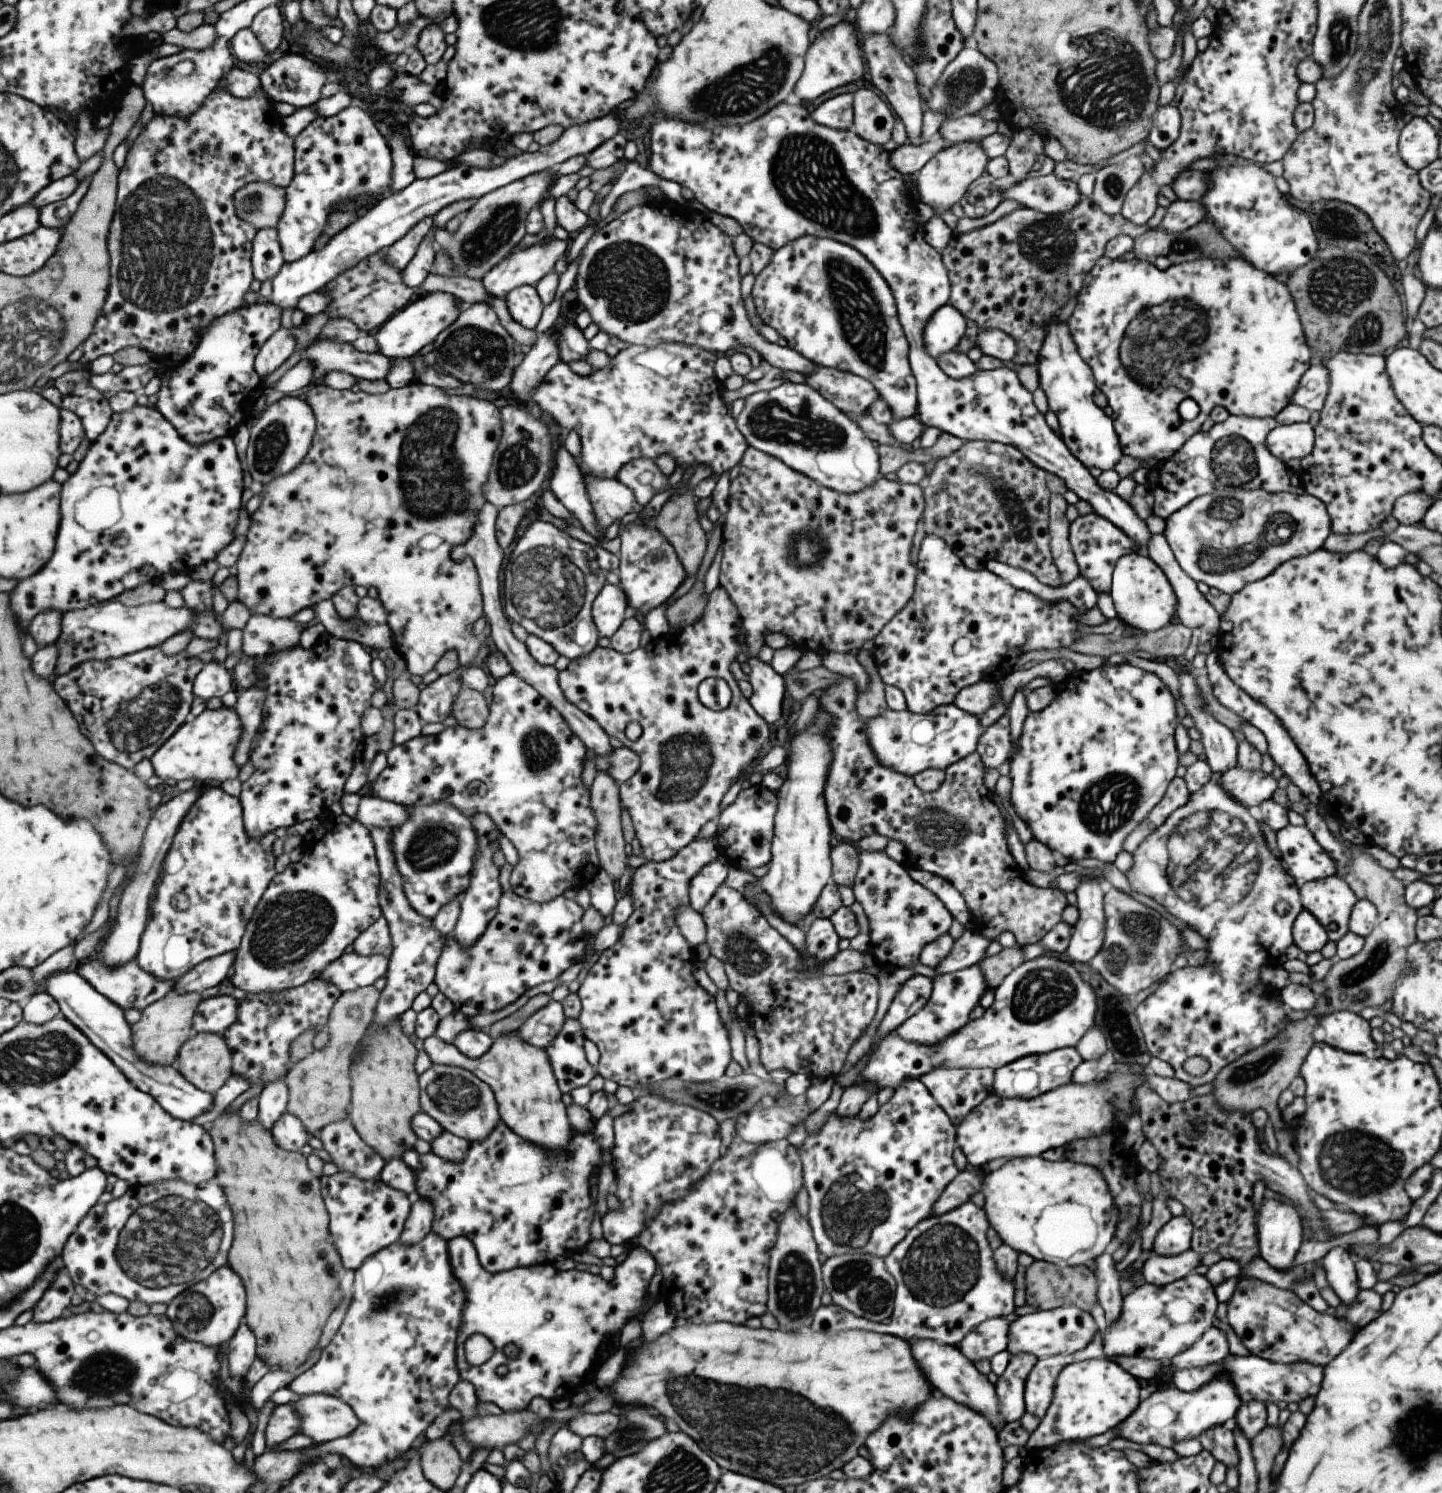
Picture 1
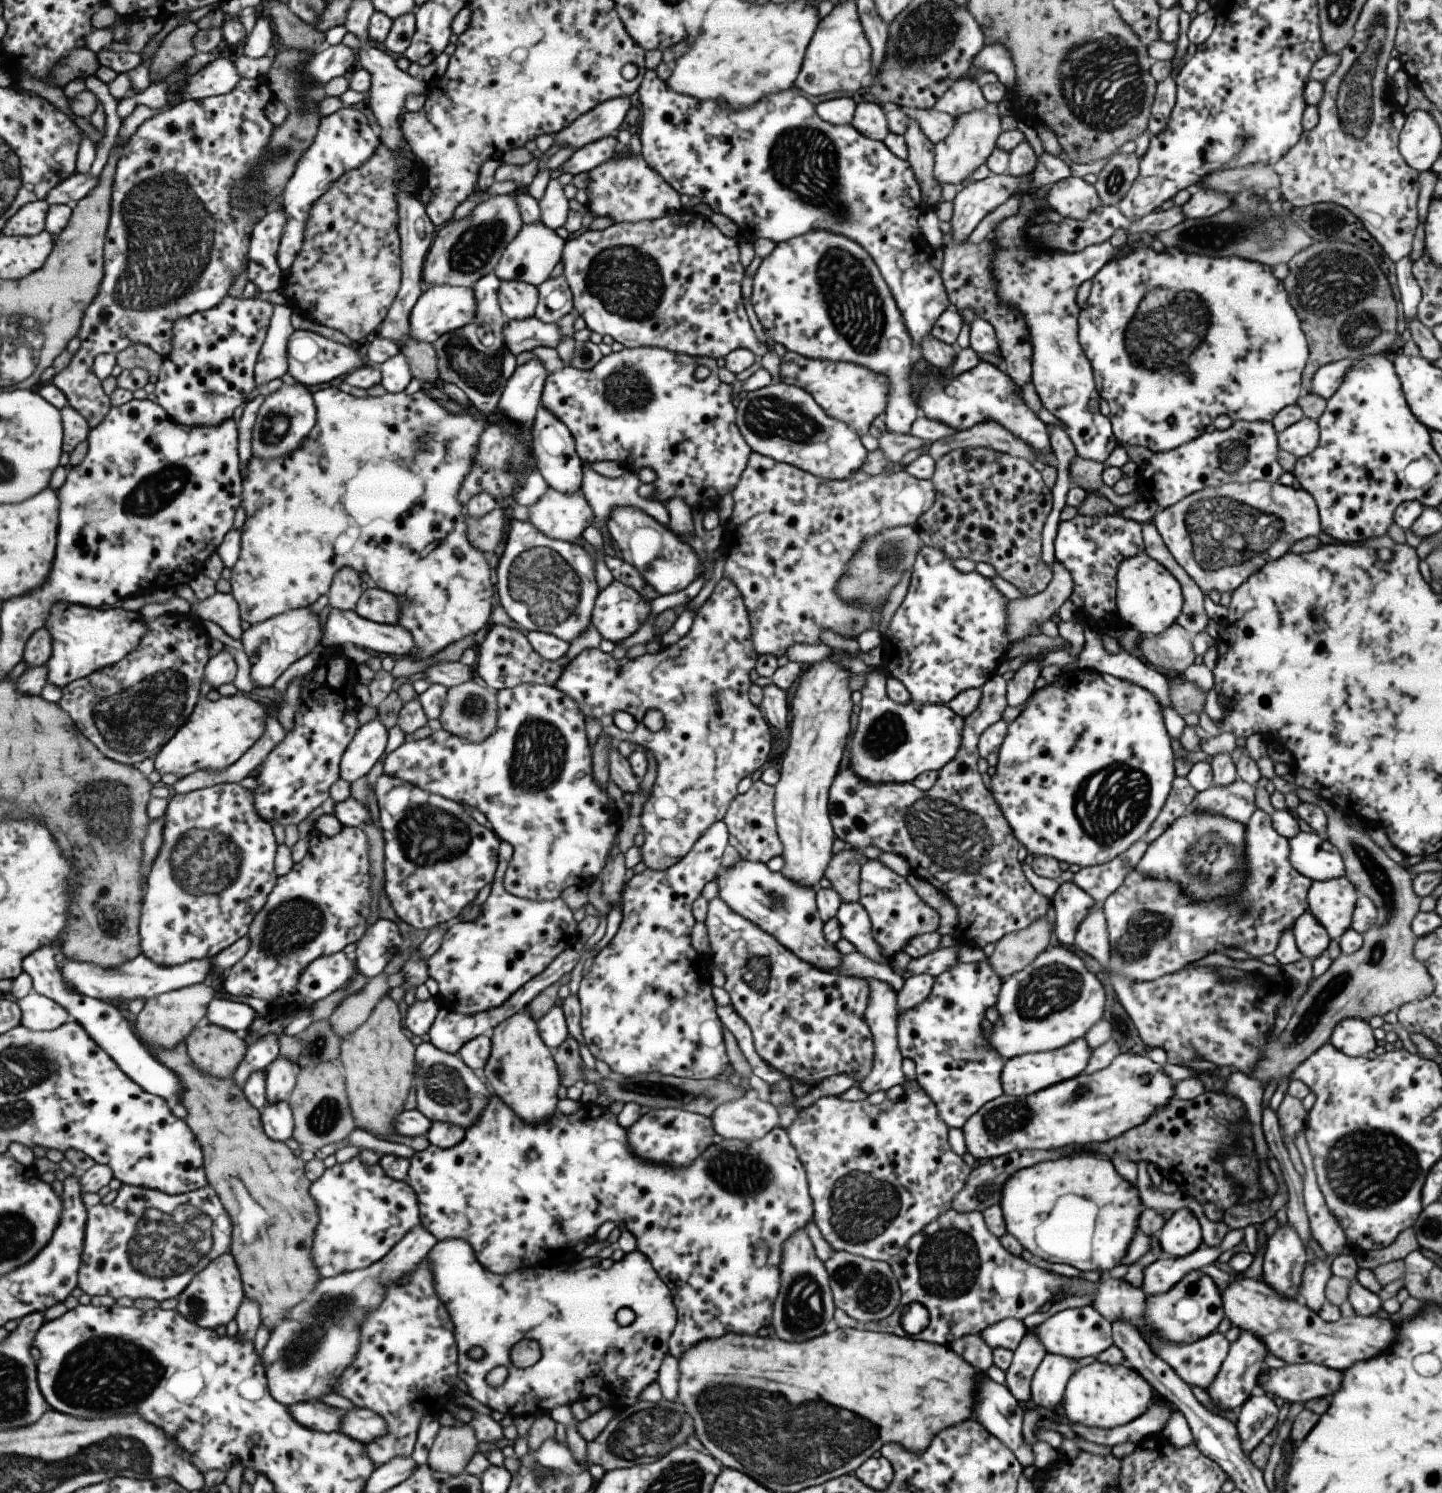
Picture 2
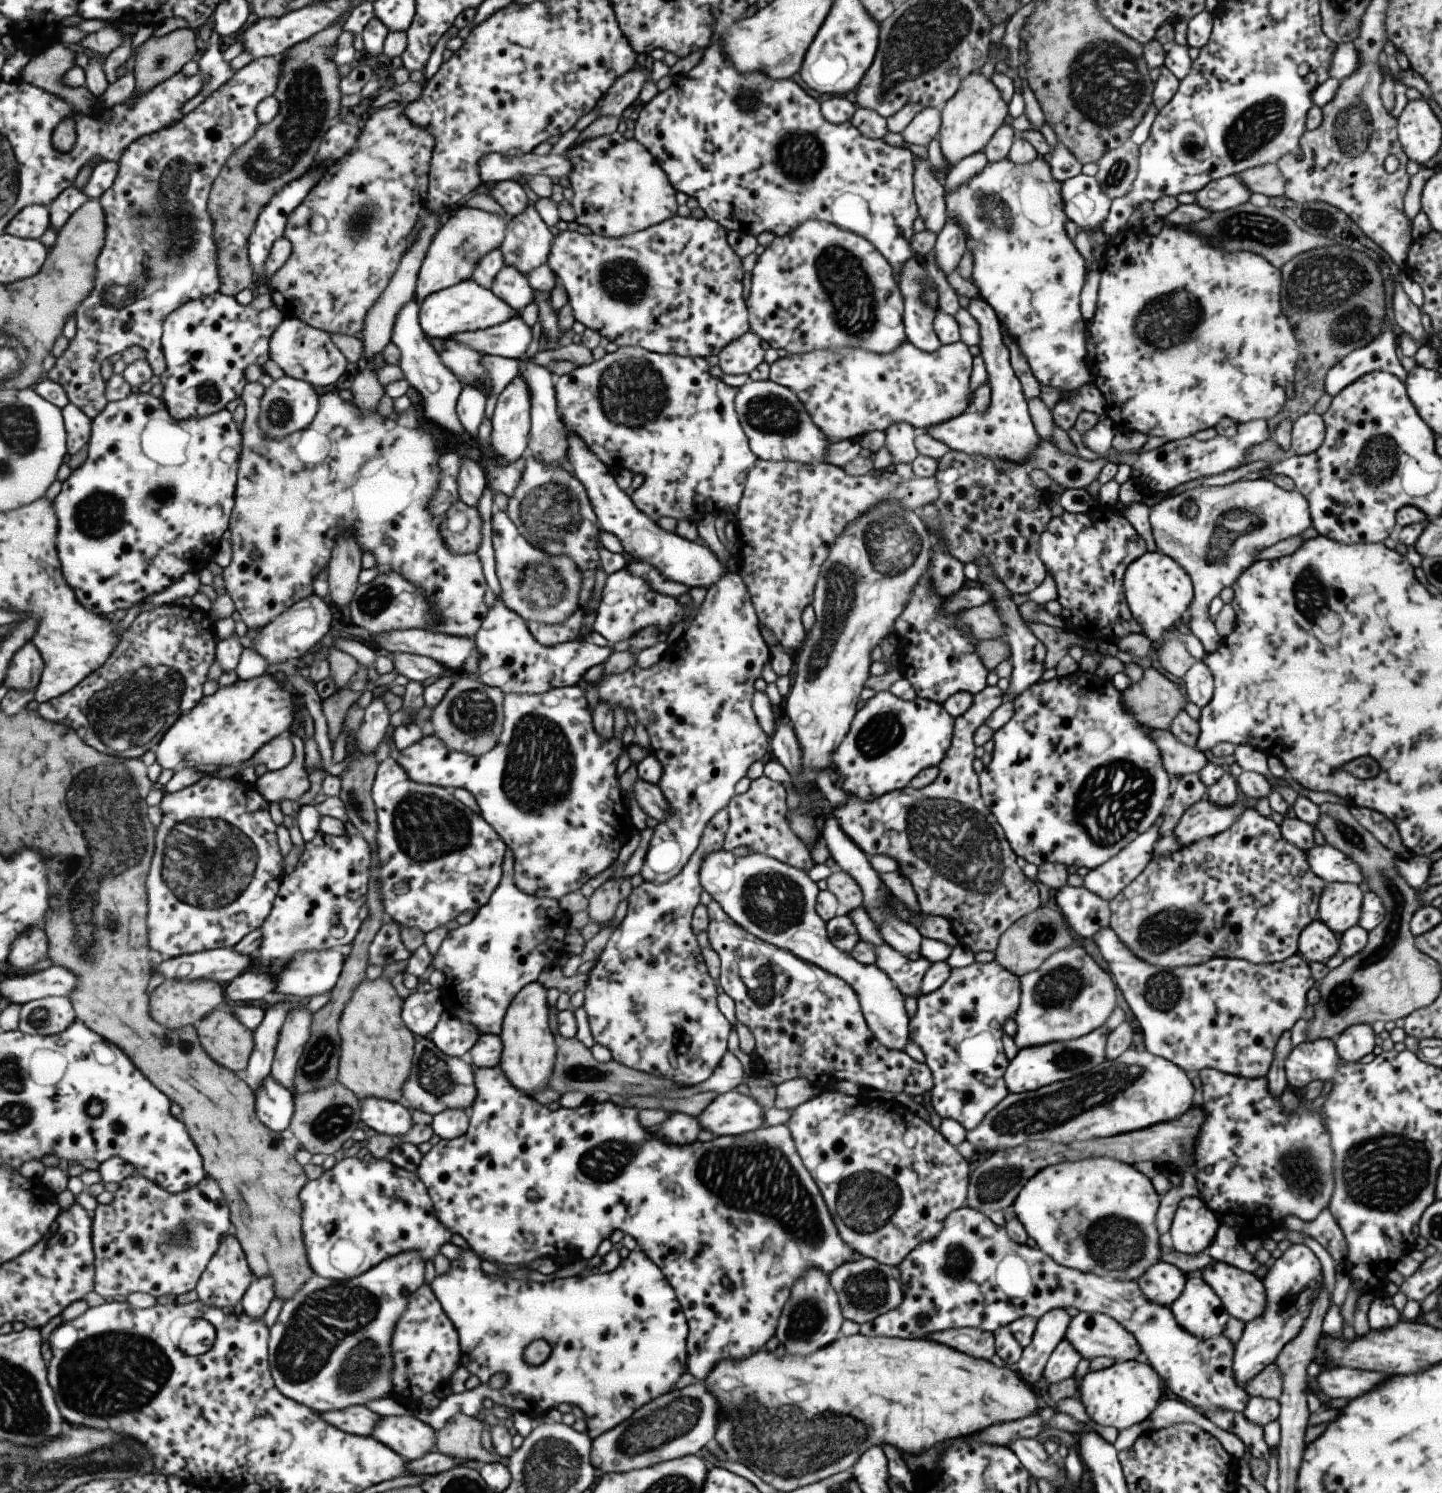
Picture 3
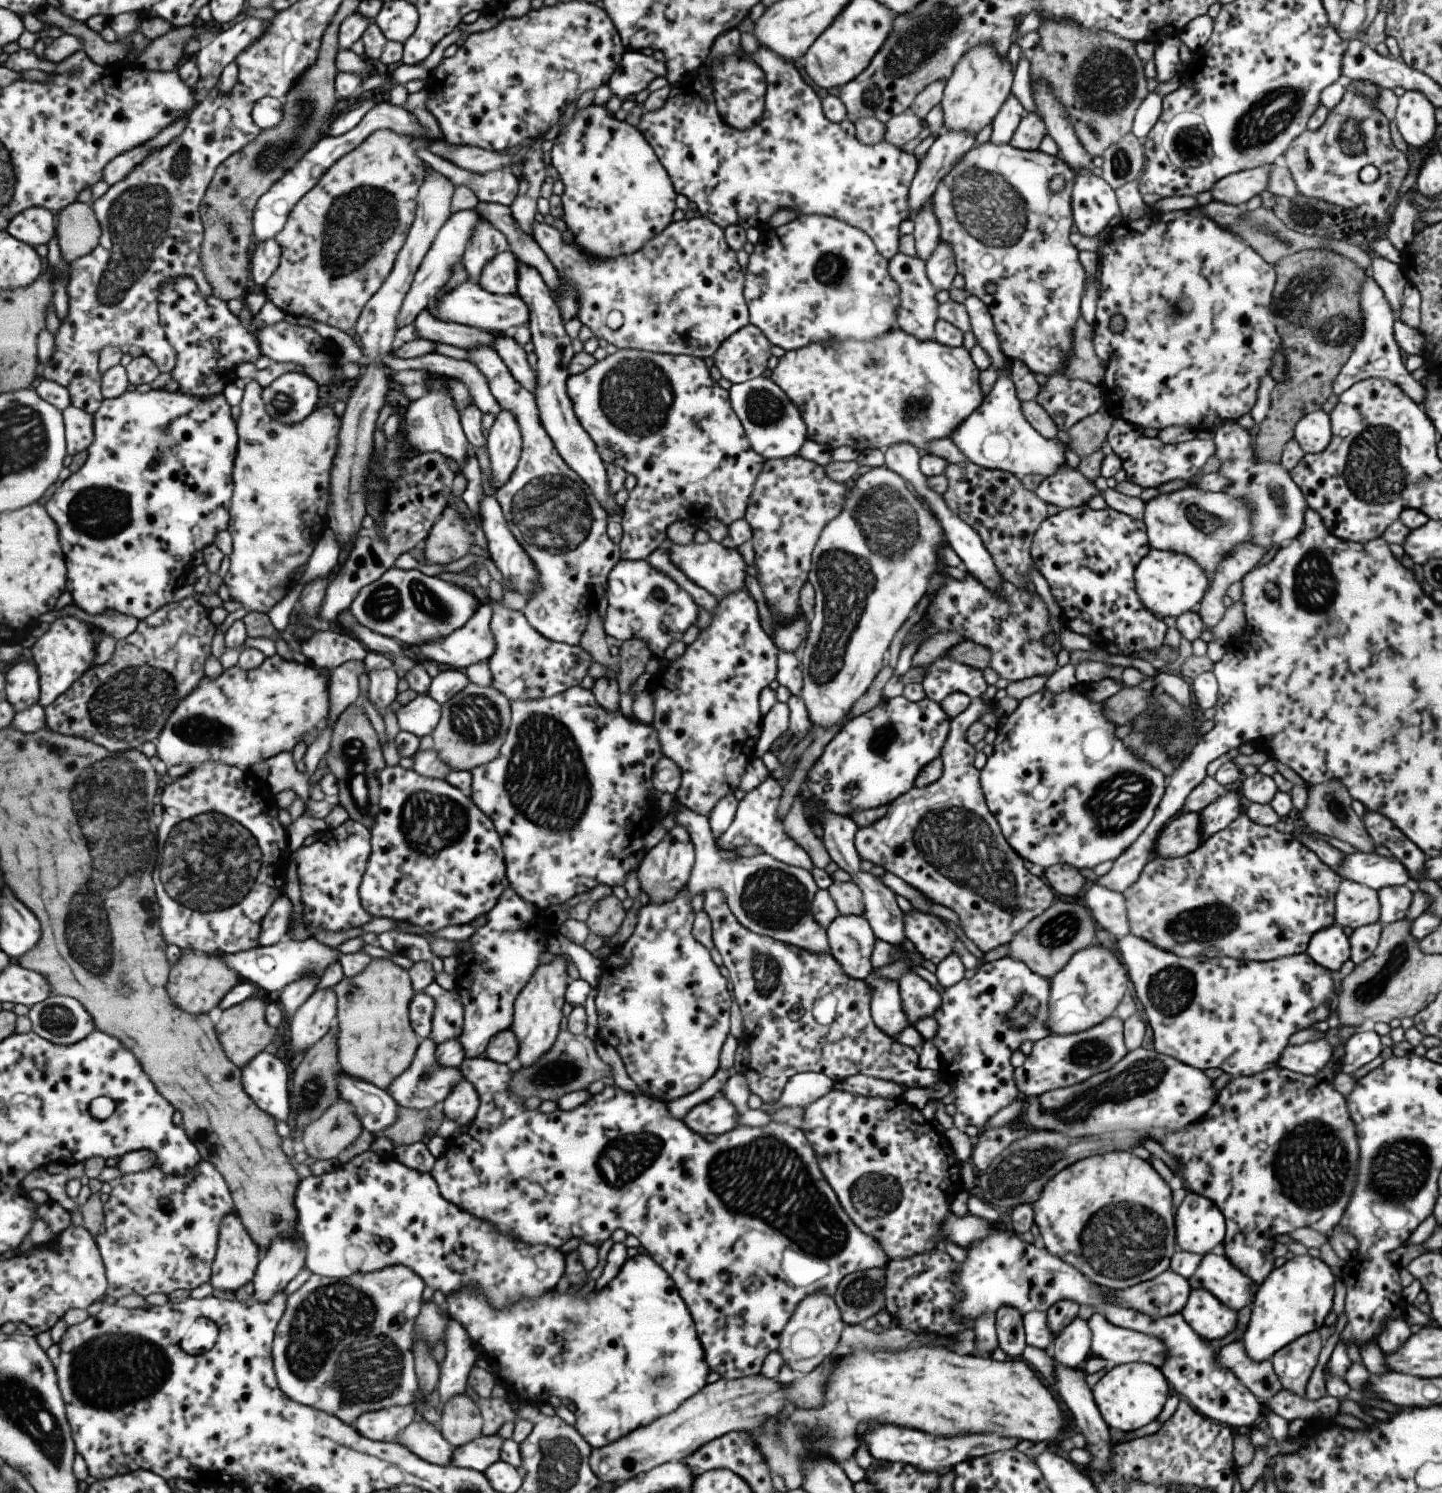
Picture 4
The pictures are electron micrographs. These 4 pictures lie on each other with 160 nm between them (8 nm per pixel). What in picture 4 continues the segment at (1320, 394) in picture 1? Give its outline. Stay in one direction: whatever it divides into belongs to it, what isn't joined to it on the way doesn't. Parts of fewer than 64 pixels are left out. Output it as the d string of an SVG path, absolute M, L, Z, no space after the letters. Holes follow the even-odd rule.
M1368 274L1364 281L1361 281L1358 290L1358 307L1362 318L1362 334L1356 340L1349 358L1338 370L1332 382L1332 393L1339 396L1352 384L1363 379L1385 379L1398 386L1414 403L1422 406L1422 400L1425 398L1424 386L1420 381L1415 381L1411 373L1406 371L1399 353L1400 348L1394 341L1392 324L1395 322L1395 316L1382 290Z

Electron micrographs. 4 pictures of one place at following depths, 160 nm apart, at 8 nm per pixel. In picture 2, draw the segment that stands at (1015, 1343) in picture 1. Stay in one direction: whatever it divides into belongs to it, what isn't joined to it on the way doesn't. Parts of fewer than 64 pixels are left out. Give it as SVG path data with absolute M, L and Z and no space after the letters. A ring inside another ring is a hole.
M1091 1305L1065 1309L1051 1316L1046 1321L1034 1326L1038 1339L1047 1353L1075 1359L1084 1356L1096 1356L1112 1344L1112 1324L1105 1320Z

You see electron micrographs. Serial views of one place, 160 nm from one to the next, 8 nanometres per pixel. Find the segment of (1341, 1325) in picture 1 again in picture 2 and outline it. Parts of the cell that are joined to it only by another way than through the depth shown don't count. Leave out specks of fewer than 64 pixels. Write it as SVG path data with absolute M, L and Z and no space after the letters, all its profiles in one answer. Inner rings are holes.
M1241 1276L1230 1282L1223 1290L1219 1290L1219 1294L1224 1316L1229 1319L1230 1324L1260 1338L1268 1353L1280 1358L1287 1365L1315 1363L1338 1371L1345 1370L1353 1366L1355 1360L1367 1360L1371 1356L1375 1358L1377 1354L1381 1354L1381 1350L1387 1350L1387 1346L1391 1346L1394 1342L1396 1324L1392 1320L1379 1318L1376 1315L1368 1317L1343 1315L1337 1320L1324 1319L1300 1299L1281 1297L1271 1290L1261 1278L1252 1279Z

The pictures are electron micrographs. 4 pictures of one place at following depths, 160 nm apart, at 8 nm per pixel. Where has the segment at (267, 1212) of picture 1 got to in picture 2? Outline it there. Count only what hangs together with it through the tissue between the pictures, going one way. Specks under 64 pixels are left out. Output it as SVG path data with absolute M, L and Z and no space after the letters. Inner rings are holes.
M186 1040L181 1041L175 1049L159 1049L153 1056L174 1070L179 1075L180 1081L187 1087L181 1102L187 1110L185 1120L204 1148L208 1181L211 1186L216 1187L221 1200L225 1202L225 1208L232 1217L234 1231L231 1251L239 1264L246 1296L260 1302L262 1324L265 1323L273 1330L283 1322L285 1317L288 1317L293 1308L300 1302L304 1302L321 1280L320 1270L316 1267L312 1254L320 1224L320 1210L312 1196L314 1182L307 1178L306 1162L298 1156L298 1150L289 1148L285 1142L273 1140L265 1132L262 1112L249 1102L244 1090L233 1077L226 1079L213 1077L193 1062L188 1053ZM241 1198L245 1200L243 1206L241 1206ZM241 1208L245 1208L247 1214L243 1214Z

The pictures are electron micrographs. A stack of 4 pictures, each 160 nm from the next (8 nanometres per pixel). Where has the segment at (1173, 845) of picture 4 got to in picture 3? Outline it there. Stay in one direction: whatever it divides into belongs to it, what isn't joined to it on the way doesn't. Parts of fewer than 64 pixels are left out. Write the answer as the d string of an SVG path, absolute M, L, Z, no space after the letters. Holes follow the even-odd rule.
M1206 798L1191 805L1173 827L1172 835L1180 846L1223 832L1245 810L1244 799L1240 798L1228 807L1218 807Z

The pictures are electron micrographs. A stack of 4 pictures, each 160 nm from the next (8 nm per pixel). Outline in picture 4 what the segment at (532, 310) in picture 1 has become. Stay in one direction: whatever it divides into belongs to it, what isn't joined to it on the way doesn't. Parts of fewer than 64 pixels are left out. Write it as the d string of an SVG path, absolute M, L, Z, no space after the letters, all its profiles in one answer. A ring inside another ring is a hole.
M510 250L498 252L481 267L475 283L494 295L516 293L516 264L516 257Z

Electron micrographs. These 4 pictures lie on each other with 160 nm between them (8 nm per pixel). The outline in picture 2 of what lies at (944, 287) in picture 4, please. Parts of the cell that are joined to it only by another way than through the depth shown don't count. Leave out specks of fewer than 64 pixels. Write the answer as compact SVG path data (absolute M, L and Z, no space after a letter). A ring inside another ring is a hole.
M1007 173L990 174L986 179L958 188L952 200L952 215L948 221L952 242L959 244L967 240L981 218L1015 194L1020 180L1031 178L1031 174L1021 177Z

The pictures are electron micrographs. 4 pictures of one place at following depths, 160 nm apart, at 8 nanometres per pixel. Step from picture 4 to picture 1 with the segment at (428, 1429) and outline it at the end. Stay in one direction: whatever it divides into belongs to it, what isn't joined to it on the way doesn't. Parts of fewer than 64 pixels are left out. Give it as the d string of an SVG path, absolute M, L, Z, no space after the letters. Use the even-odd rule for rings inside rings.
M313 1393L293 1404L302 1418L299 1433L310 1436L319 1445L349 1436L361 1424L353 1407L333 1395Z

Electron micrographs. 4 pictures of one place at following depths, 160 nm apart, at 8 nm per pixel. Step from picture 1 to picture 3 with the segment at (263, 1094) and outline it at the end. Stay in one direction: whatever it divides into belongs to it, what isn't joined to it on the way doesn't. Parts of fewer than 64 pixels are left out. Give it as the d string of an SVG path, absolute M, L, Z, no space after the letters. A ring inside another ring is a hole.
M307 1005L295 1007L283 1027L271 1075L289 1090L294 1088L301 1055L312 1035L315 1014Z

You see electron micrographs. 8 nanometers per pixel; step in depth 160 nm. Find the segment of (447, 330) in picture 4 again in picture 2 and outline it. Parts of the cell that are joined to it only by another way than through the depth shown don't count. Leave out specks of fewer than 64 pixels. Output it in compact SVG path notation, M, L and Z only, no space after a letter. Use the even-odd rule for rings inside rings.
M533 315L520 321L505 321L501 336L503 344L515 357L536 347L555 348L560 339L560 332L555 323L542 323Z

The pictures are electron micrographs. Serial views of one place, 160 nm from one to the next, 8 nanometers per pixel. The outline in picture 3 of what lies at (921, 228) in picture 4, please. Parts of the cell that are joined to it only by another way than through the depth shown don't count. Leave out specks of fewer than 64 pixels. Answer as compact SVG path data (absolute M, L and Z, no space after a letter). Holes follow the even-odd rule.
M914 156L912 191L917 216L923 221L924 230L937 234L948 219L948 212L944 205L943 186L933 178L929 166L927 159Z

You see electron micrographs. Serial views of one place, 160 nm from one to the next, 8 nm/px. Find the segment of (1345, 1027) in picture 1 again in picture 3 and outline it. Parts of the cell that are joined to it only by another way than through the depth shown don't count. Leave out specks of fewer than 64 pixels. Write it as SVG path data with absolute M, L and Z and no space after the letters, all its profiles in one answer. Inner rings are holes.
M1351 1025L1339 1034L1334 1043L1336 1053L1343 1061L1358 1061L1375 1048L1374 1033L1370 1025Z

